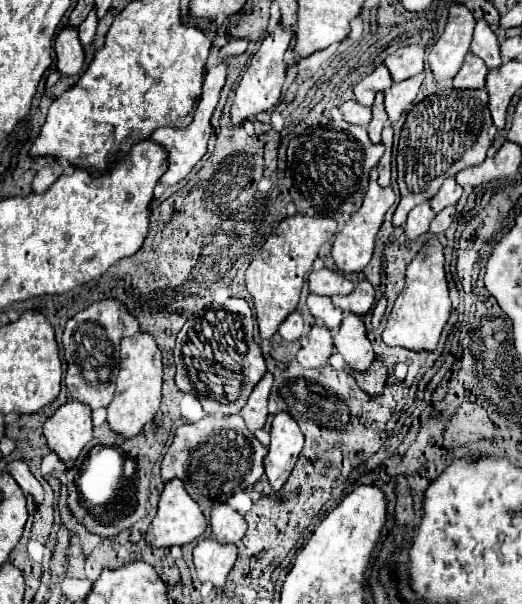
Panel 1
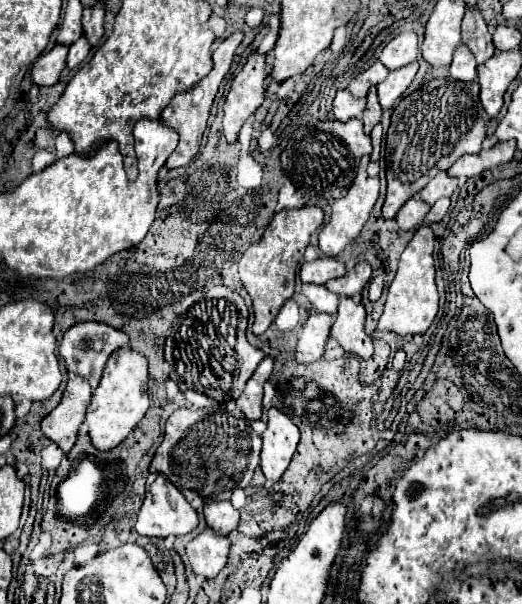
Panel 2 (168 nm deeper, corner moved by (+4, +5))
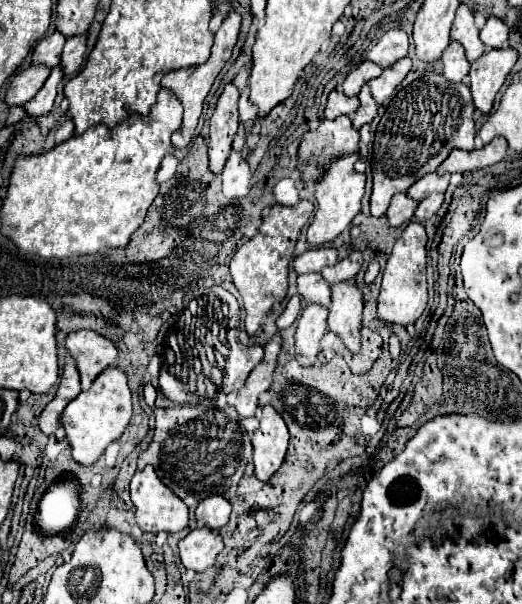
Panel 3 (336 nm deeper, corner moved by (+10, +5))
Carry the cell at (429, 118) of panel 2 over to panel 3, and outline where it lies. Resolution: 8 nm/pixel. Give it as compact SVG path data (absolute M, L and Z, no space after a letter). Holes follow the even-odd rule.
M432 73L412 81L398 91L382 115L372 143L372 197L370 213L380 217L386 213L394 193L406 191L414 181L436 167L454 149L474 149L474 103L464 83L452 83L444 75Z

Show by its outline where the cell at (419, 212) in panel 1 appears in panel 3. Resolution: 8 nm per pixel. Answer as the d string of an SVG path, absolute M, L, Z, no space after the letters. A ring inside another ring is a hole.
M396 193L390 201L390 207L386 211L386 217L388 217L388 223L392 227L400 227L408 221L412 221L414 217L414 211L416 211L418 203L414 199L410 199L406 193Z

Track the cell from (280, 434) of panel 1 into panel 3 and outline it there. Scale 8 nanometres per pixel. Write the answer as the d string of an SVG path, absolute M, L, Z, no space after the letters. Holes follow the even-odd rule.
M272 405L262 409L260 427L252 435L254 445L254 475L260 481L268 481L284 461L288 449L288 429L284 419Z

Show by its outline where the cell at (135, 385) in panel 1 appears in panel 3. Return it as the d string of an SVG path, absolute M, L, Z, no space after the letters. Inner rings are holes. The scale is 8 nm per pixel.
M108 367L104 373L96 377L92 387L80 393L62 413L62 425L66 431L66 439L72 449L72 459L80 465L94 465L104 449L120 439L128 421L132 417L132 395L128 387L126 373L118 367Z

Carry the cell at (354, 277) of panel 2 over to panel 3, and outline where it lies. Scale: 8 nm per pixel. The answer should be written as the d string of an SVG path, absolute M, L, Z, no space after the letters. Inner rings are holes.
M352 249L344 259L338 259L336 265L328 265L328 269L322 271L322 277L328 283L350 281L352 277L356 277L360 267L362 267L362 253L358 249Z

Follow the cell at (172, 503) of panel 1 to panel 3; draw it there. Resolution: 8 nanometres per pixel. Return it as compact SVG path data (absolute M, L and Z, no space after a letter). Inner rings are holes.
M148 465L142 471L136 471L130 481L130 497L136 505L136 523L146 533L178 533L188 525L188 507L180 497L176 497L154 473L154 469Z

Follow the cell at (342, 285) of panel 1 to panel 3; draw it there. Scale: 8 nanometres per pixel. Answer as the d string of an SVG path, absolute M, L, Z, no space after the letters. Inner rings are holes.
M320 247L320 249L308 249L302 255L294 257L294 269L298 275L322 271L328 265L334 265L338 261L338 251L334 247Z

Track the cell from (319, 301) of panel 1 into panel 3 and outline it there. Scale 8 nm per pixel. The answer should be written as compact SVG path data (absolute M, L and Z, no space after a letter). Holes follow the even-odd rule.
M320 273L298 275L298 291L308 303L318 303L324 307L330 305L330 285L322 279Z

